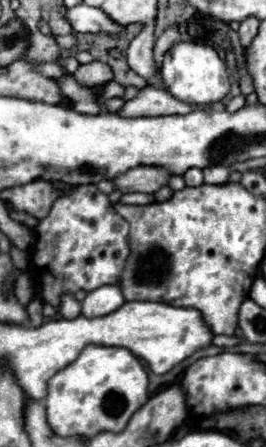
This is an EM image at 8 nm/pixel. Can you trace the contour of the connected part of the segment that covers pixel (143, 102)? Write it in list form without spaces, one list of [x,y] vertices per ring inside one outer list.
[[[146,86],[144,90],[140,90],[138,98],[128,100],[118,114],[132,116],[132,118],[134,116],[168,116],[168,114],[184,116],[184,114],[194,112],[196,108],[198,106],[192,106],[192,104],[176,100],[164,88],[150,88],[150,86]]]

